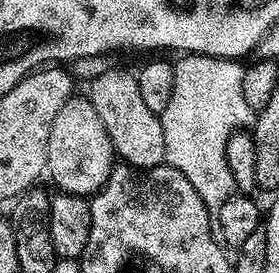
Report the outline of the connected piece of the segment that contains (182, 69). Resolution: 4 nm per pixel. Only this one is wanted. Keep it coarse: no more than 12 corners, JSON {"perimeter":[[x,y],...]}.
{"perimeter":[[173,61],[165,161],[210,214],[235,192],[229,136],[248,126],[246,66]]}

